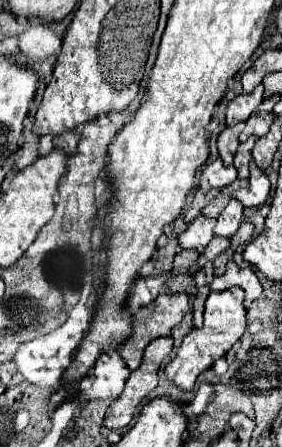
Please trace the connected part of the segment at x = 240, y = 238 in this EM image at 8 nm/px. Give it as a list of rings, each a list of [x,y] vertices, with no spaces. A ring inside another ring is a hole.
[[[242,222],[240,224],[240,228],[238,228],[238,232],[230,238],[230,248],[238,248],[240,244],[246,244],[246,242],[250,242],[250,238],[252,238],[252,232],[254,232],[254,226],[250,224],[250,222]]]

